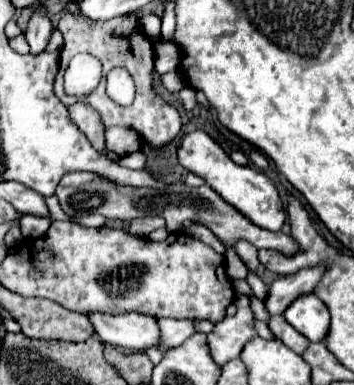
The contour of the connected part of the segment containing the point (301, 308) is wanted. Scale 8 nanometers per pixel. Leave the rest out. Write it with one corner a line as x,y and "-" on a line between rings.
314,294
298,296
284,312
284,318
310,342
322,342
328,332
328,308

